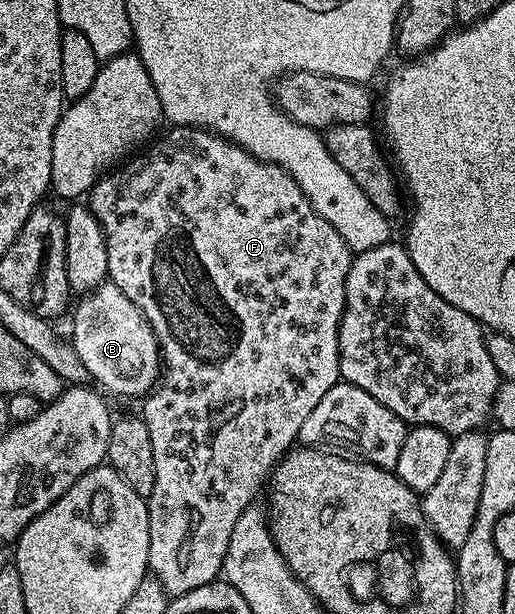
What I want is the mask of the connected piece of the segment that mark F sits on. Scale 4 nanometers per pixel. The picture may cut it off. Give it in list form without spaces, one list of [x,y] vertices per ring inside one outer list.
[[[183,125],[168,131],[170,133],[166,137],[158,136],[144,151],[102,175],[89,190],[87,204],[105,232],[108,280],[119,287],[119,291],[123,291],[123,295],[127,295],[135,307],[139,307],[147,323],[151,323],[153,333],[157,336],[157,345],[161,348],[163,372],[159,378],[160,384],[140,402],[139,416],[147,423],[155,459],[155,487],[151,487],[151,496],[147,499],[149,573],[156,577],[170,598],[175,598],[187,591],[195,591],[195,587],[218,580],[227,555],[227,543],[231,543],[231,531],[235,531],[239,515],[243,515],[243,511],[254,504],[257,484],[261,480],[262,484],[278,461],[294,448],[299,427],[303,427],[307,415],[311,415],[319,399],[323,399],[323,395],[327,395],[327,391],[341,381],[337,328],[345,306],[345,283],[351,251],[343,235],[339,235],[339,231],[335,231],[335,227],[331,227],[323,215],[313,210],[299,183],[295,183],[287,170],[252,157],[234,141],[228,141],[207,129]]]

